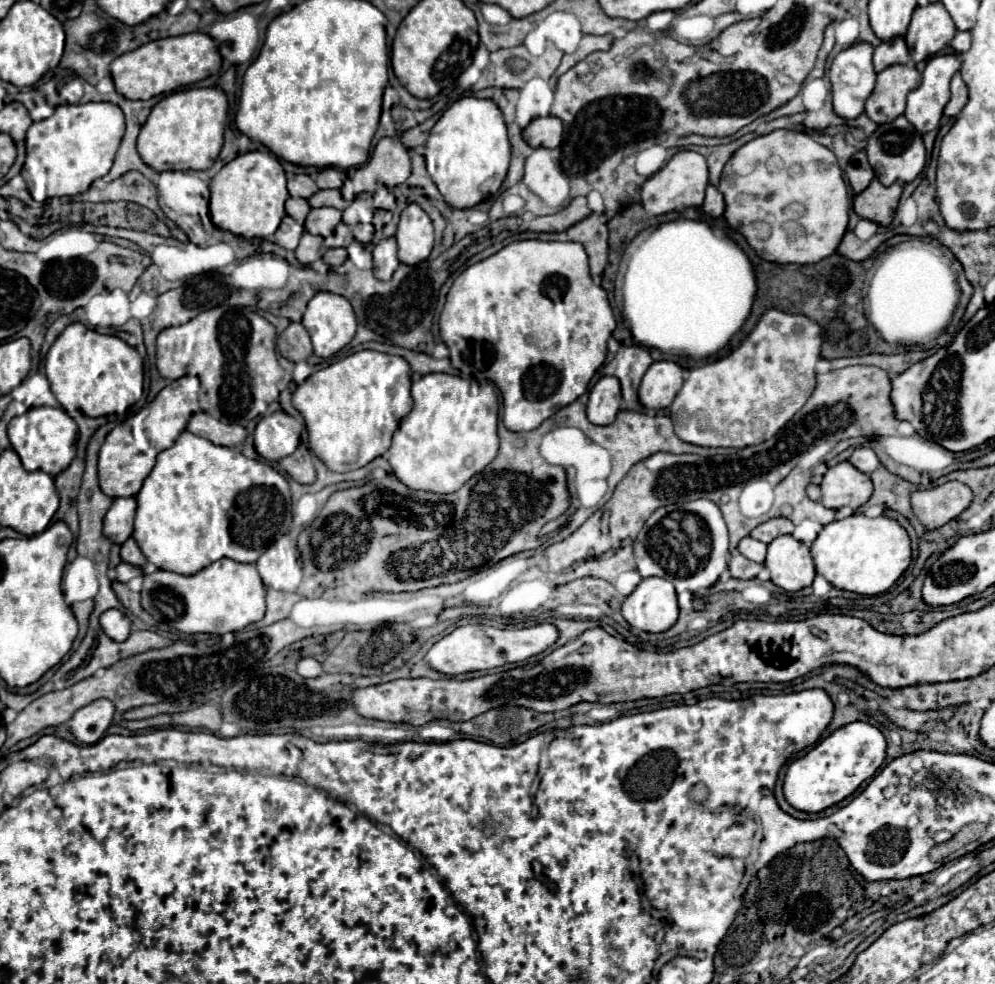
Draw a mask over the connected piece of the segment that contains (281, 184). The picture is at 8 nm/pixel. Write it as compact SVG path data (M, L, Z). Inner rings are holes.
M247 152L237 156L209 182L209 190L209 214L213 224L243 238L267 238L275 234L289 198L283 166L271 152Z

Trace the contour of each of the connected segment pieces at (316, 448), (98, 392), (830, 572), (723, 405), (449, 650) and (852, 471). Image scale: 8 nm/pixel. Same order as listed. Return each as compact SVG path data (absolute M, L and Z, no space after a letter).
M361 350L313 372L293 392L293 406L305 418L311 452L333 472L351 472L387 452L401 418L413 408L409 388L411 368L407 360Z
M79 322L69 324L49 348L45 372L51 392L63 408L75 406L91 418L125 414L143 394L143 358L139 352L121 338L99 334Z
M853 514L823 526L811 544L811 556L815 560L815 570L835 588L875 596L889 590L911 564L911 540L899 522L891 518Z
M767 310L753 332L743 340L743 344L729 356L693 368L677 398L671 404L671 420L675 434L689 444L697 446L729 446L745 448L751 444L761 444L773 438L785 422L807 402L815 390L815 362L821 350L821 328L817 322L799 314L785 314L779 310Z
M537 624L531 628L519 628L519 630L509 630L509 628L493 628L493 626L459 626L451 634L443 636L439 642L431 646L431 650L425 654L427 664L449 676L457 676L463 672L473 672L473 670L487 670L487 668L497 668L503 664L511 662L521 662L527 660L529 656L535 656L543 650L547 650L555 640L559 632L553 624Z
M839 462L829 468L821 482L821 502L825 508L843 508L851 506L853 510L865 504L873 494L871 478L859 472L849 462Z

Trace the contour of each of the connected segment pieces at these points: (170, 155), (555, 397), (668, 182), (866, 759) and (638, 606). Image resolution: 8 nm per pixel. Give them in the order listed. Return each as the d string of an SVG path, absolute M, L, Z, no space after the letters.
M185 88L173 91L157 102L139 132L139 156L157 172L163 170L207 170L215 164L223 146L223 128L227 120L227 96L219 88Z
M517 240L455 278L439 318L439 328L453 366L463 374L493 382L502 396L502 421L509 430L521 432L535 430L543 420L587 392L589 380L605 362L615 316L607 292L591 280L587 254L581 244Z
M681 150L657 174L645 180L645 184L641 186L641 204L649 216L661 216L667 212L679 212L689 206L701 206L707 180L709 180L709 172L705 158L697 152Z
M851 722L829 734L803 758L787 768L783 792L787 802L803 812L821 812L851 796L885 762L887 740L883 732L869 722Z
M645 578L625 598L623 618L643 632L665 632L679 618L675 586L663 578Z

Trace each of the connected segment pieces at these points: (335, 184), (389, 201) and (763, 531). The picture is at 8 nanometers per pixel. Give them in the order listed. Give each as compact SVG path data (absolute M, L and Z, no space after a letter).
M325 168L317 176L317 186L319 188L341 188L345 182L345 172L337 168Z
M381 186L375 194L373 194L373 202L375 202L375 208L383 208L383 210L395 210L395 198L393 194Z
M771 518L771 520L763 522L763 524L759 524L759 526L751 532L751 538L769 544L769 542L775 540L777 536L793 534L793 530L795 530L795 526L793 526L791 520L787 520L787 518Z

